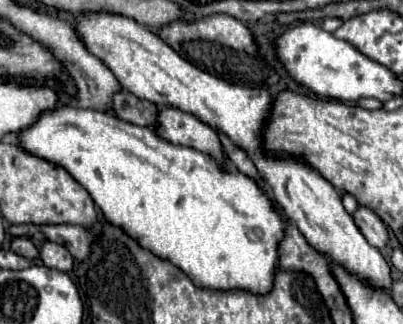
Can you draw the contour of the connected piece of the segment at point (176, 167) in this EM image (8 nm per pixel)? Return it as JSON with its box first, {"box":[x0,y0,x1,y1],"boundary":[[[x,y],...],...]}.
{"box":[18,105,280,293],"boundary":[[[60,105],[44,111],[36,123],[22,129],[18,145],[36,157],[62,165],[92,195],[110,223],[124,227],[128,235],[154,255],[176,263],[198,287],[252,287],[256,293],[268,291],[272,287],[272,267],[278,263],[276,239],[280,239],[280,215],[276,215],[270,199],[254,179],[240,171],[224,173],[212,157],[190,147],[172,145],[154,133],[150,127],[116,119],[112,113]]]}

